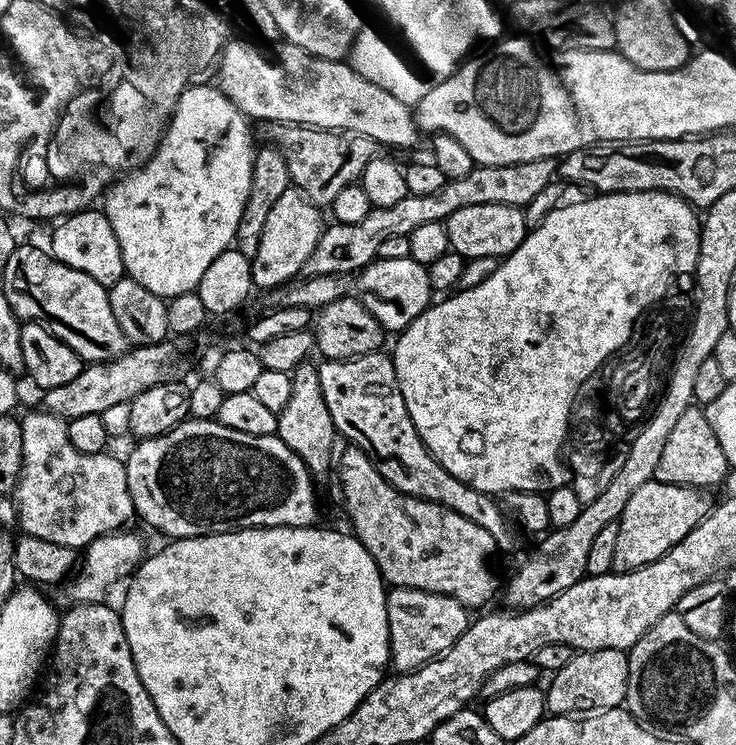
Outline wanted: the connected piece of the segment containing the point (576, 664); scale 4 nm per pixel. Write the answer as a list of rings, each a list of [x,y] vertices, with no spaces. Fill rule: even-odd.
[[[619,648],[576,652],[551,680],[552,685],[546,688],[546,708],[553,716],[576,716],[621,707],[628,685],[628,652]]]

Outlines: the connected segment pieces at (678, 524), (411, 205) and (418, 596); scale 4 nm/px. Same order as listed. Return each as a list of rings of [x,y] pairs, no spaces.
[[[652,479],[638,490],[626,502],[626,510],[619,518],[618,547],[614,549],[614,569],[617,572],[632,572],[635,568],[644,568],[650,562],[662,558],[674,545],[680,544],[694,526],[708,515],[714,500],[707,491],[686,486],[663,484]]]
[[[538,158],[521,164],[507,164],[506,166],[490,166],[476,164],[466,178],[445,180],[442,190],[434,190],[434,194],[422,196],[407,196],[395,206],[372,208],[362,218],[362,222],[353,224],[329,223],[321,231],[314,250],[310,250],[310,258],[304,263],[304,276],[321,276],[322,274],[338,274],[349,276],[363,272],[367,264],[378,257],[378,246],[386,242],[391,236],[406,236],[410,230],[422,226],[422,222],[447,222],[454,210],[462,210],[465,206],[486,206],[487,204],[501,204],[525,208],[546,186],[553,183],[558,176],[558,164],[552,158]]]
[[[392,588],[388,594],[391,667],[397,673],[413,672],[437,656],[443,656],[450,646],[454,646],[454,642],[458,642],[458,638],[462,638],[469,623],[469,609],[454,598],[417,588]]]

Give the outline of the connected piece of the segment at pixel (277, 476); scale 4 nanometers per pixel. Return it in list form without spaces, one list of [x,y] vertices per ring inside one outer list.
[[[186,418],[178,426],[174,426],[164,436],[155,436],[139,441],[129,456],[126,456],[126,478],[132,506],[137,517],[141,516],[152,528],[165,532],[168,538],[185,540],[191,536],[213,536],[219,532],[237,532],[239,528],[311,528],[316,520],[316,488],[314,477],[308,467],[282,442],[279,436],[255,436],[242,434],[238,430],[230,430],[230,426],[222,426],[217,420],[193,420]]]

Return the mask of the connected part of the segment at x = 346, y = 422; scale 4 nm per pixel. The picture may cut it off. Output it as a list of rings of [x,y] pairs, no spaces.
[[[387,351],[362,354],[349,360],[324,360],[321,365],[318,373],[322,398],[326,400],[326,410],[330,410],[337,433],[351,447],[365,452],[390,486],[407,496],[446,506],[454,510],[454,514],[462,514],[462,518],[470,518],[474,526],[482,526],[482,530],[494,538],[497,549],[515,546],[513,525],[505,518],[499,503],[489,493],[474,490],[474,486],[454,478],[422,442],[406,410],[396,381],[394,362]]]

